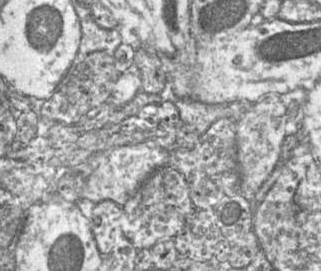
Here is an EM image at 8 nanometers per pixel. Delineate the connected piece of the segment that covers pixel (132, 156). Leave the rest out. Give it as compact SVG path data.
M136 144L106 149L98 154L98 164L85 183L83 198L94 203L109 199L122 207L144 181L167 162L168 152L156 145Z

